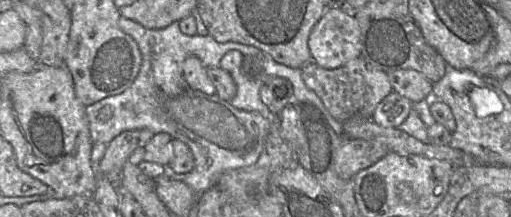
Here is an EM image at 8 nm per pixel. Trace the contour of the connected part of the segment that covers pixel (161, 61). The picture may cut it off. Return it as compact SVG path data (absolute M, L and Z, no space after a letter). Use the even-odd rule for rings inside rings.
M121 16L118 24L137 43L142 63L128 89L86 106L93 144L108 144L128 130L148 129L154 134L169 134L173 139L184 142L193 154L194 168L188 173L174 176L196 195L214 186L221 173L254 165L263 152L272 126L271 117L237 109L216 94L209 95L191 88L183 76L183 67L189 56L199 58L206 68L214 68L220 65L222 57L231 50L237 50L243 56L262 56L265 53L256 47L237 42L219 43L210 34L185 35L180 31L178 21L163 29L148 29Z

